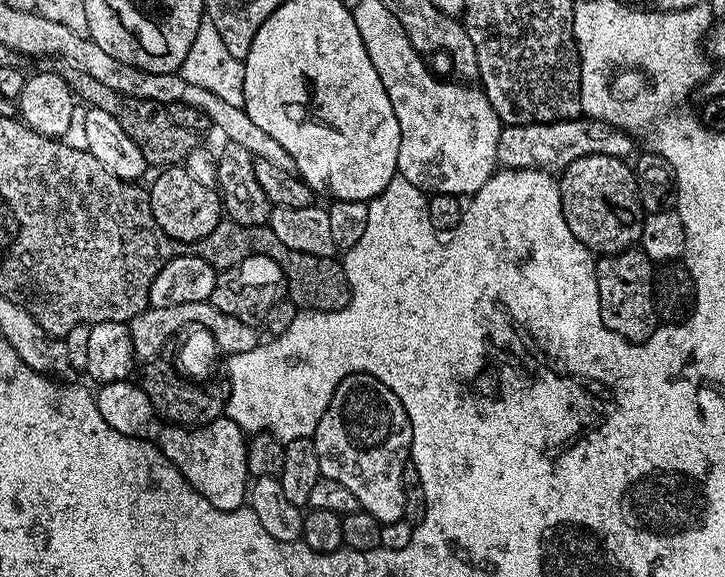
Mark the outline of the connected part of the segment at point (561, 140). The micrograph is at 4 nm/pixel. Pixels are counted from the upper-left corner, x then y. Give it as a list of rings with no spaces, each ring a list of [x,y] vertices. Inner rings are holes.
[[[588,118],[557,120],[556,122],[517,122],[514,126],[505,125],[500,132],[497,163],[506,170],[520,171],[523,168],[539,168],[541,170],[563,170],[574,159],[586,155],[612,155],[626,158],[632,150],[633,139],[624,132],[612,132],[604,121]]]

